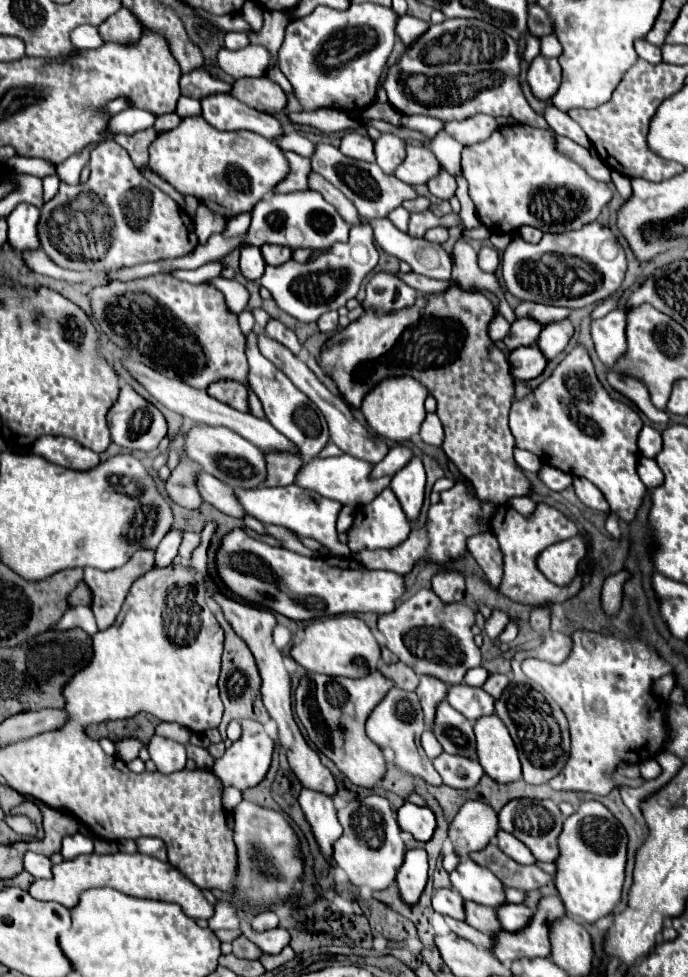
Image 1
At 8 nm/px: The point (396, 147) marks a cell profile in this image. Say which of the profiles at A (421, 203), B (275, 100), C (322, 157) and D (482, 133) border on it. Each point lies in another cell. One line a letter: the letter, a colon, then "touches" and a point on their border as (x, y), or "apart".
A: apart
B: apart
C: touches (382, 169)
D: apart

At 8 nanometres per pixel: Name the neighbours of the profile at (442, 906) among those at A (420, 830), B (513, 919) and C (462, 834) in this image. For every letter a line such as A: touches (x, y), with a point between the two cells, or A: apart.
A: apart
B: apart
C: apart

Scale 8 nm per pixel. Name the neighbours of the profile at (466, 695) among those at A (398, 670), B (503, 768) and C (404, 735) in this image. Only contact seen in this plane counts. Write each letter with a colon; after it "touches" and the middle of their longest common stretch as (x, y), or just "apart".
A: apart
B: touches (482, 717)
C: apart

